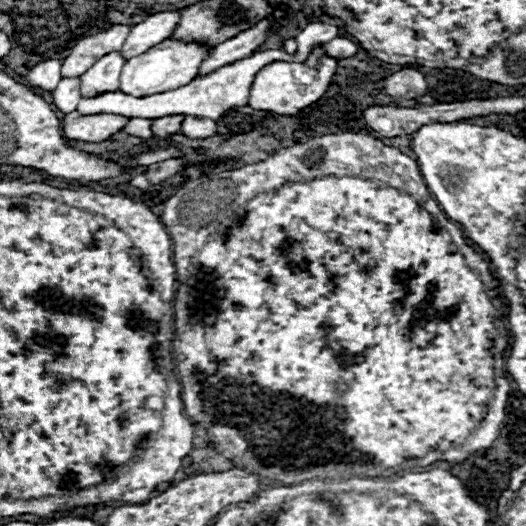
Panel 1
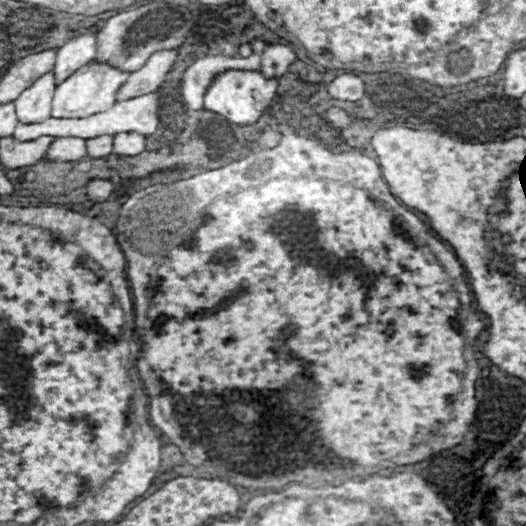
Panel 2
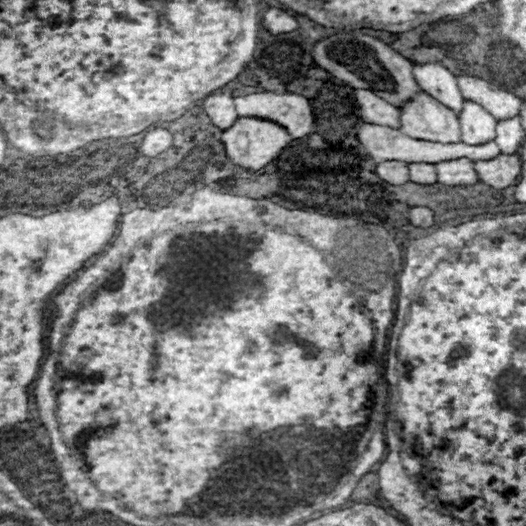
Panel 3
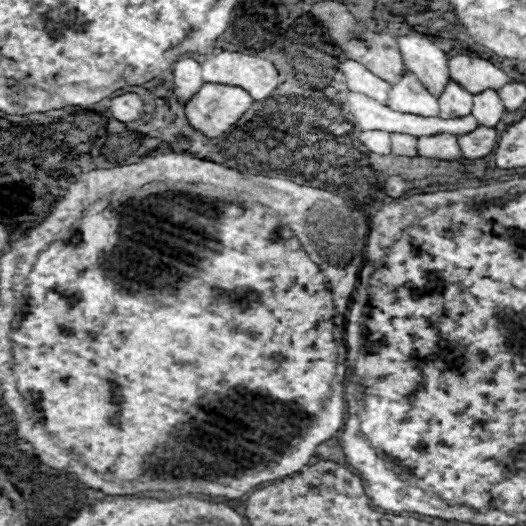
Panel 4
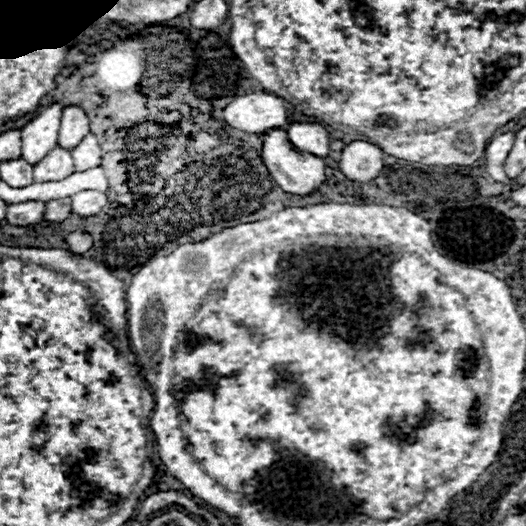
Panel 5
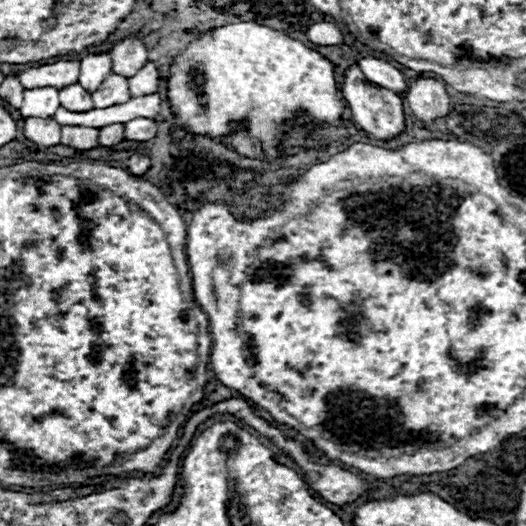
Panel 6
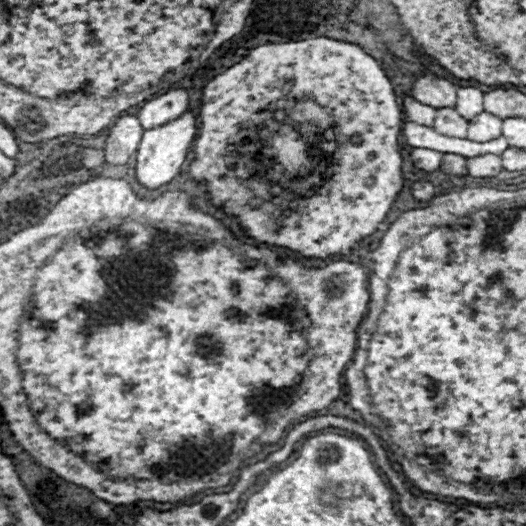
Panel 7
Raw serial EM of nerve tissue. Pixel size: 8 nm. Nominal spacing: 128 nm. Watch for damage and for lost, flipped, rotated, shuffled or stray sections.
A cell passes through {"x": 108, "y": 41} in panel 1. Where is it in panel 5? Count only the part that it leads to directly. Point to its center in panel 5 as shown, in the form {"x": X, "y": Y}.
{"x": 7, "y": 146}

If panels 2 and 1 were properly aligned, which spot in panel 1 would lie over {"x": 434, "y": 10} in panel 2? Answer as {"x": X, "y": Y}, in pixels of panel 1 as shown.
{"x": 494, "y": 20}

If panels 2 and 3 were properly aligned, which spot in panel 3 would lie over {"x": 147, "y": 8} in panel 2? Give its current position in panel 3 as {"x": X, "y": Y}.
{"x": 344, "y": 35}

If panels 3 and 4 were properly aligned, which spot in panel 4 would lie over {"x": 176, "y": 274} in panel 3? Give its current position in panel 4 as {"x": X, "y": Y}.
{"x": 140, "y": 231}

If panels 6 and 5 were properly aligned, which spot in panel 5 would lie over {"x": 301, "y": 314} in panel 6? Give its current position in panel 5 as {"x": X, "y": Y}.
{"x": 242, "y": 387}

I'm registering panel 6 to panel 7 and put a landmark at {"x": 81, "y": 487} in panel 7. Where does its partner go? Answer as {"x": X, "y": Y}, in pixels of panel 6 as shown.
{"x": 481, "y": 454}

